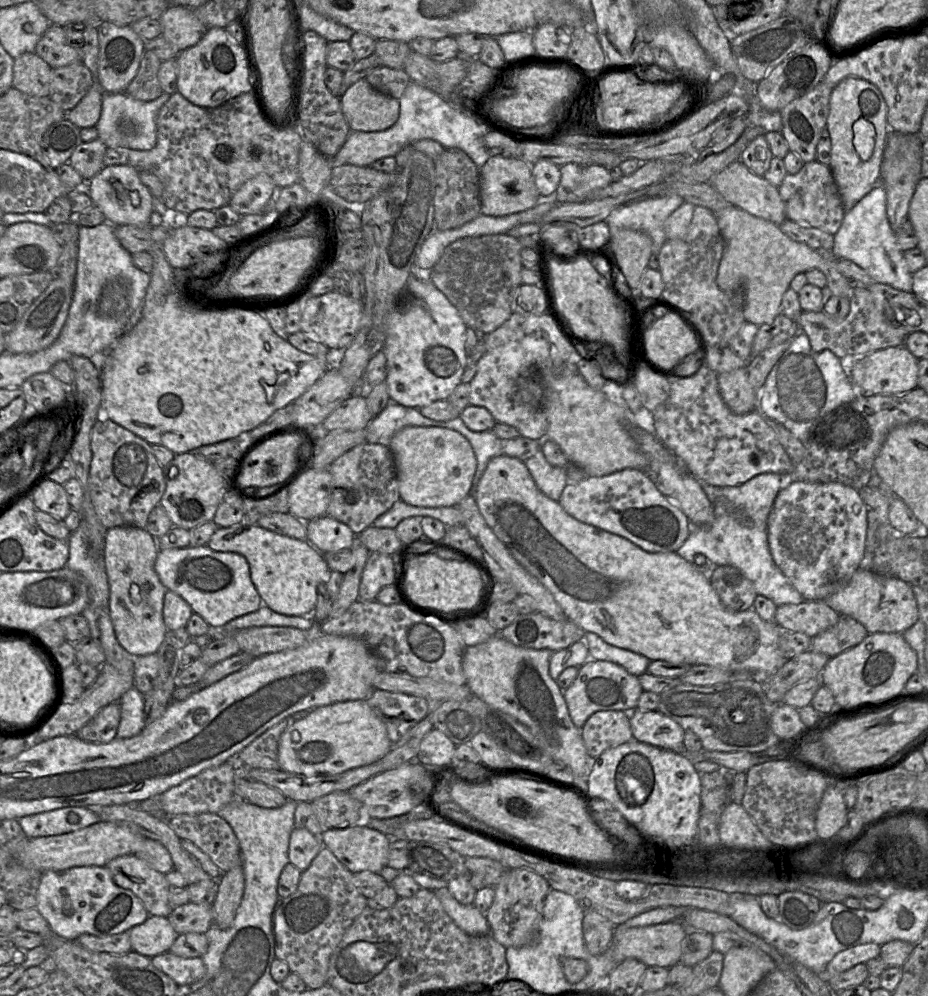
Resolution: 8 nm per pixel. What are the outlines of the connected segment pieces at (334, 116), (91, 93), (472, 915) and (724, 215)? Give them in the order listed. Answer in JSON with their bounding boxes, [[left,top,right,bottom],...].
[[296,30,351,158],[66,80,103,128],[434,888,490,935],[715,206,852,326]]

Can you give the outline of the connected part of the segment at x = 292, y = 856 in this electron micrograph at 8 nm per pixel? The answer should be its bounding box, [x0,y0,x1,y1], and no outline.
[289,827,322,871]

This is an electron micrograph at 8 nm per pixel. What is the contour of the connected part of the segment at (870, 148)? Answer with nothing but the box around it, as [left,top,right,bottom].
[826,76,890,213]

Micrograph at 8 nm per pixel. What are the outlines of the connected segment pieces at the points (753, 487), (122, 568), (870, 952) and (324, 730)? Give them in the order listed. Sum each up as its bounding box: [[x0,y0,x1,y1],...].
[[676,473,805,606],[104,526,167,657],[822,943,880,980],[278,699,392,776]]

